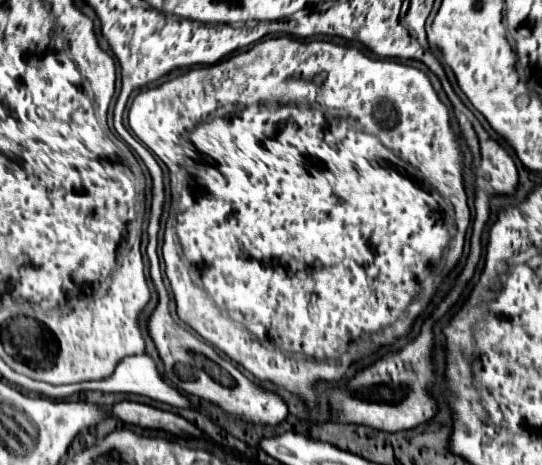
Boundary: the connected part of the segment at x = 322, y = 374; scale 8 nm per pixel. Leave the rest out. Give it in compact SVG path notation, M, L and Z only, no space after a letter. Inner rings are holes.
M281 36L281 38L273 38L273 40L263 40L263 42L259 42L259 44L255 44L251 50L247 50L247 52L239 52L239 54L233 54L233 56L229 56L227 60L221 60L221 62L217 62L217 64L213 64L213 66L203 66L203 68L193 68L193 70L189 70L189 72L185 72L183 76L177 76L177 78L173 78L173 80L169 80L169 82L165 82L165 84L161 84L161 86L157 86L157 88L145 88L145 90L141 90L137 96L135 96L135 100L131 102L131 108L129 108L129 126L131 126L131 130L137 134L137 138L153 152L153 154L157 154L165 164L167 164L167 168L169 168L170 178L177 177L179 169L174 168L173 166L169 167L169 164L179 164L179 168L185 168L187 172L189 172L189 188L187 188L187 192L181 193L174 193L172 192L172 182L171 182L171 211L169 219L176 217L177 224L175 224L175 232L177 232L177 238L179 238L179 242L175 240L175 242L165 242L165 246L163 246L163 260L165 260L165 276L167 276L167 280L169 280L169 286L171 286L171 294L173 294L173 298L175 298L175 302L177 302L177 316L183 320L183 322L187 322L205 342L209 342L209 344L213 344L219 352L223 352L225 356L229 356L233 362L237 362L237 364L241 364L245 370L249 370L257 380L271 380L271 382L275 382L275 384L279 384L279 386L283 386L283 388L287 388L289 392L295 392L295 394L301 394L305 400L307 400L307 406L315 406L317 402L315 402L315 394L311 392L311 388L313 388L313 384L317 382L317 380L337 380L337 378L341 378L343 374L345 374L345 370L349 368L349 364L351 362L355 362L355 360L359 360L361 356L365 356L365 354L369 354L369 352L373 352L375 348L382 347L384 345L391 345L393 344L398 338L407 335L409 330L411 330L414 321L416 318L423 312L423 310L427 307L427 305L432 301L433 296L435 294L436 289L441 284L444 276L444 270L447 269L447 272L451 270L451 266L458 262L464 247L465 242L465 235L466 231L470 225L470 210L467 204L467 196L465 196L465 190L463 190L463 180L461 180L461 148L459 148L459 142L457 142L457 136L455 136L455 132L451 130L451 112L449 112L449 108L437 98L437 94L435 94L435 90L433 90L433 86L431 86L431 82L429 82L429 78L421 72L421 70L417 70L417 68L413 68L413 66L405 66L405 64L399 64L399 62L393 62L393 60L373 60L373 58L369 58L369 56L365 56L359 48L355 48L355 46L341 46L341 44L333 44L333 42L309 42L309 44L305 44L305 42L299 42L299 40L293 40L293 38L289 38L289 36ZM289 78L293 78L293 80L297 80L297 84L305 84L305 88L309 88L309 100L301 100L301 103L308 103L308 104L293 104L293 102L289 102L289 104L279 104L285 106L267 106L267 104L263 104L263 92L265 90L275 90L277 92L277 84L279 82L283 82L283 80L289 80ZM327 92L353 92L353 94L343 94L341 98L343 100L335 100L335 94L331 96L331 94L327 94ZM337 114L341 114L341 116L345 116L345 118L353 118L353 120L337 120ZM399 156L401 156L401 160L406 162L411 168L407 168L407 166L401 166L401 160L399 160ZM441 196L445 196L451 204L453 204L453 216L455 216L455 232L451 234L447 228L445 228L445 208L439 208L439 206L435 206L437 202L439 204L443 204L441 202ZM185 260L189 260L189 266L195 266L195 268L199 268L198 276L201 277L201 282L203 283L203 288L207 290L207 294L215 300L215 304L219 306L219 308L227 308L227 310L235 310L235 308L239 308L241 312L243 312L243 316L251 316L253 320L259 320L261 324L263 324L263 328L267 330L267 336L263 338L263 340L259 340L255 334L251 334L243 324L239 324L239 322L235 322L231 316L227 316L227 314L223 314L215 304L213 304L213 300L209 300L209 296L205 296L205 290L199 286L199 284L195 284L193 282L193 278L191 278L191 270L189 270L189 266L187 266L187 262Z

